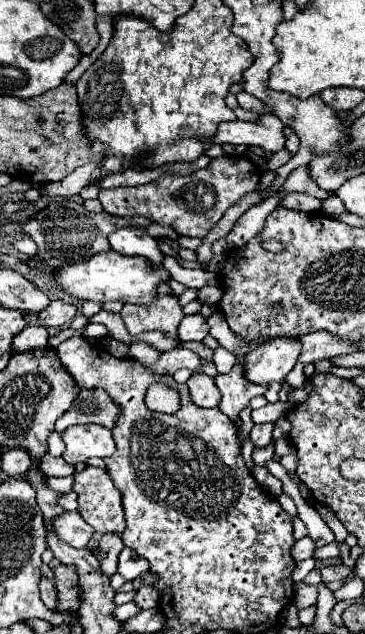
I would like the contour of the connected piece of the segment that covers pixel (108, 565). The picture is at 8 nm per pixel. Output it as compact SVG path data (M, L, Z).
M105 533L101 537L101 547L97 549L99 553L93 553L101 565L101 575L113 577L117 573L117 557L123 547L125 545L121 541L121 535L117 533Z

